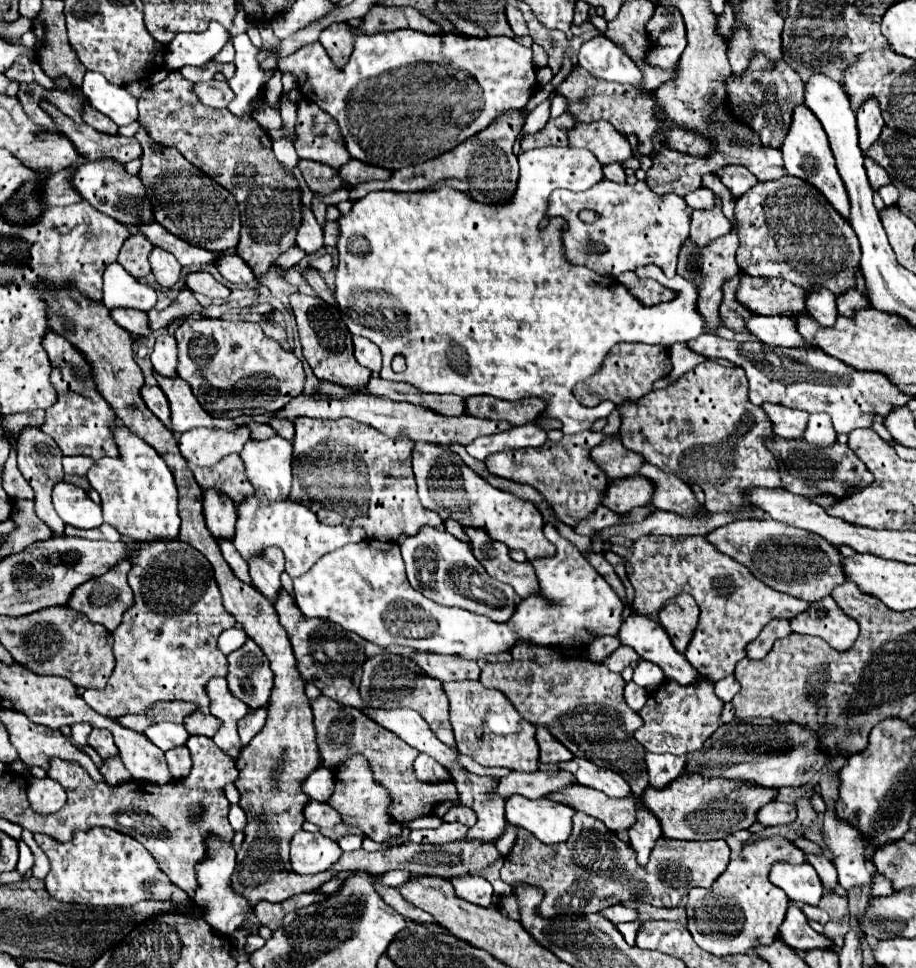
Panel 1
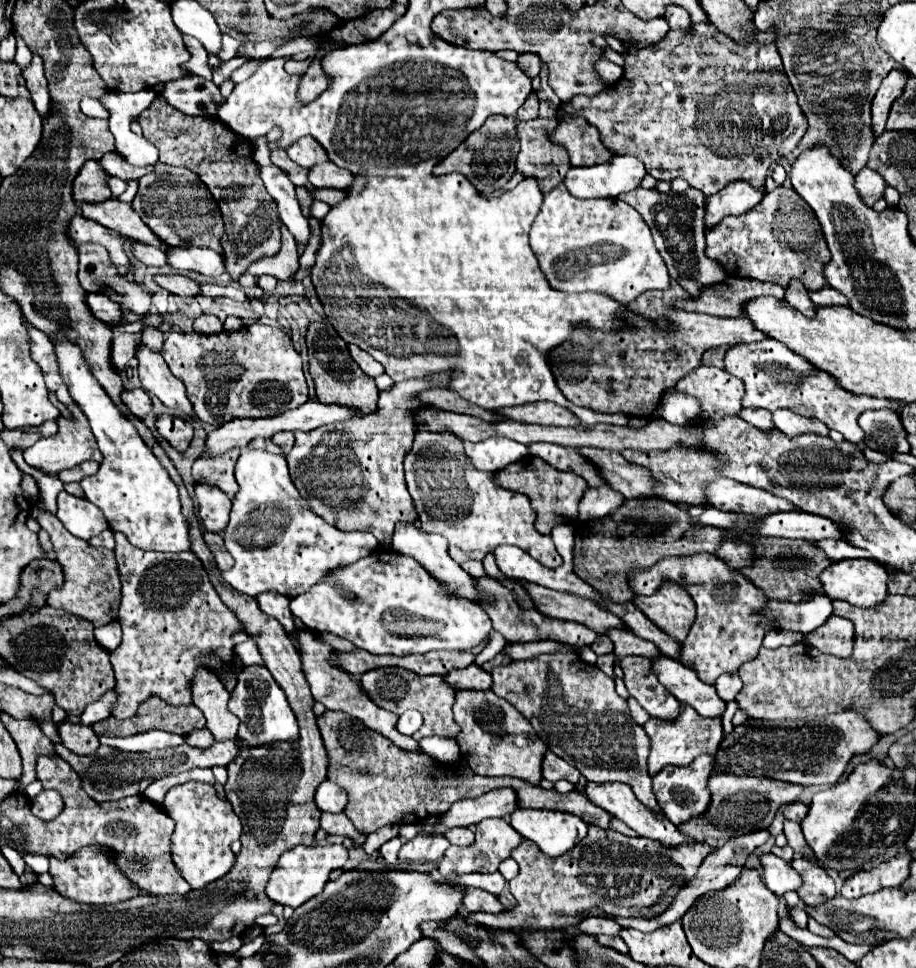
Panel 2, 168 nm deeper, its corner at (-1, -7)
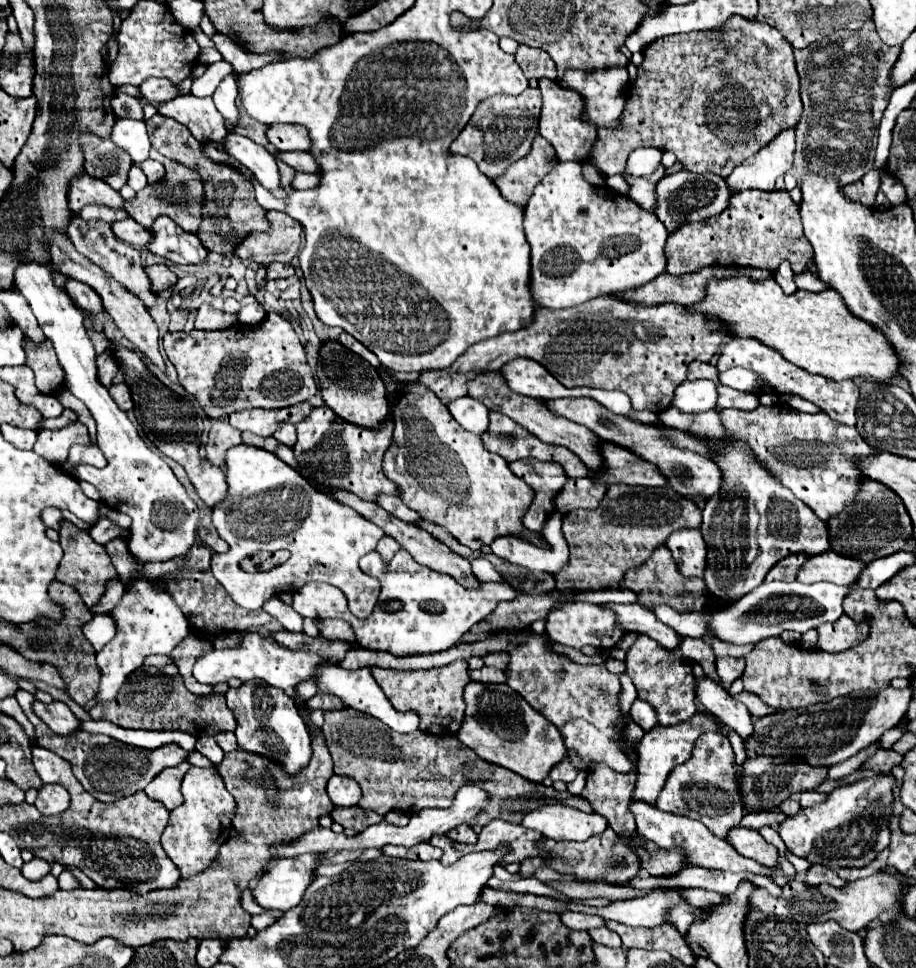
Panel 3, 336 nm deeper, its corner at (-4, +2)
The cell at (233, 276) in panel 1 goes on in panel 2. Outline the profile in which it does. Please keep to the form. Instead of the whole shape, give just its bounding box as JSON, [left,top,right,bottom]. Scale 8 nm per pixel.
[167,248,225,278]

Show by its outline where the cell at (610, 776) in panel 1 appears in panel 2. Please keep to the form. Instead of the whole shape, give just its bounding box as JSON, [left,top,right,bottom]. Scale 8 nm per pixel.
[585,782,695,848]

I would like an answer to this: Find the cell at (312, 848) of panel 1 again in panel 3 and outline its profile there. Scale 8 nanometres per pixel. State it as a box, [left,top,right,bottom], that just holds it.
[252,853,320,911]

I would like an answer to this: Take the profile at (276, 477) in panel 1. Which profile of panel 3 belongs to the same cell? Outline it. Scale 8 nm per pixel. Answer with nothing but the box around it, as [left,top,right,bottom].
[212,443,384,617]

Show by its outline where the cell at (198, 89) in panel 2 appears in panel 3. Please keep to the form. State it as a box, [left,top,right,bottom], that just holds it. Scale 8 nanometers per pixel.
[140,77,180,103]

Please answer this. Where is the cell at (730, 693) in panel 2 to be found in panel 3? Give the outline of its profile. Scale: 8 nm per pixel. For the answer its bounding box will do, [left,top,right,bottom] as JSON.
[716,659,744,689]

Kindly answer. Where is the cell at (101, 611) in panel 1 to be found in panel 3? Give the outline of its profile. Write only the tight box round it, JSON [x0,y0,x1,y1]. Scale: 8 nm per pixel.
[56,521,116,607]

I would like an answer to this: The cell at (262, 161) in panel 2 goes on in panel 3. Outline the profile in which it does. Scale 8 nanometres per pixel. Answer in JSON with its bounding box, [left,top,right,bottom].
[278,161,296,193]

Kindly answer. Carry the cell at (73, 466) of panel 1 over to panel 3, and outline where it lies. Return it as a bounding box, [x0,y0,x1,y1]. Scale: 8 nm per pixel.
[62,445,106,473]

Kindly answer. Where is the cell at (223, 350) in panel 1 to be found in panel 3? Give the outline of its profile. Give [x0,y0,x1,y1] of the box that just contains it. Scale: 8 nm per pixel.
[164,313,316,419]

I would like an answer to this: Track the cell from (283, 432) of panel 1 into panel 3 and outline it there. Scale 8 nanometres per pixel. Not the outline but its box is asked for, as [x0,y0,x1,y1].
[274,423,296,447]

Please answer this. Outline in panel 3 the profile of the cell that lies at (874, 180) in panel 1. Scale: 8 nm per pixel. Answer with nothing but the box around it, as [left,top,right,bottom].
[844,169,880,207]

